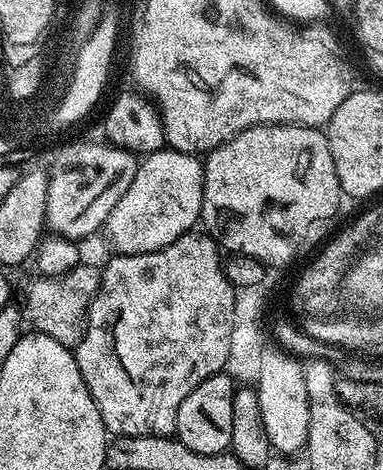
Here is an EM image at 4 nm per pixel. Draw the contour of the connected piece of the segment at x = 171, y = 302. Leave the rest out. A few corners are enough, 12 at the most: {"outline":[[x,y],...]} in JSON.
{"outline":[[206,232],[111,256],[73,353],[112,435],[174,435],[224,373]]}

